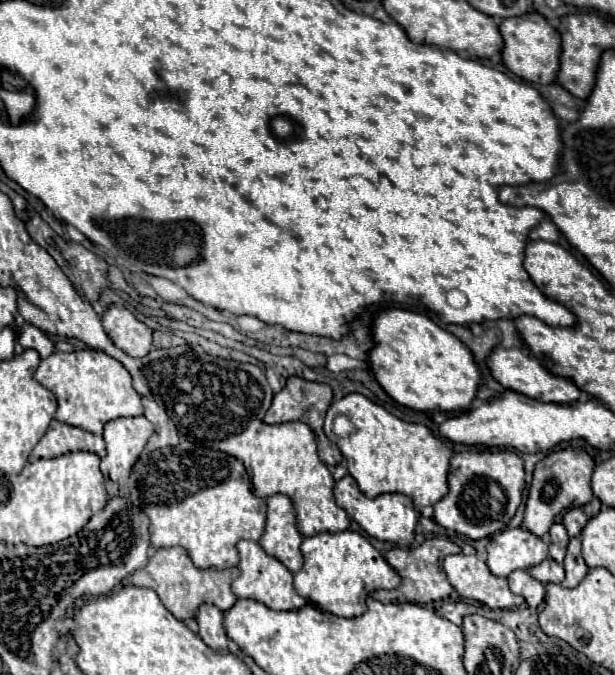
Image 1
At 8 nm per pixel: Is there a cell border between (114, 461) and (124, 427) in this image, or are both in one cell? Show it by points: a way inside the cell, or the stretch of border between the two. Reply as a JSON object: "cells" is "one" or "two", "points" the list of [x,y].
{"cells":"one","points":[[120,444]]}

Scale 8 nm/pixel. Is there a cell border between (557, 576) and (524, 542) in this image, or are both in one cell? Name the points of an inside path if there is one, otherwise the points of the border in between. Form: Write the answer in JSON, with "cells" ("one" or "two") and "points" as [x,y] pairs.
{"cells":"two","points":[[528,570],[534,567],[534,565],[542,563],[542,561],[545,561],[549,556]]}

